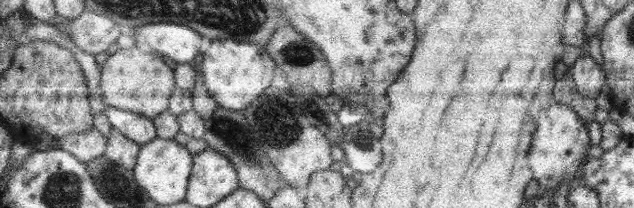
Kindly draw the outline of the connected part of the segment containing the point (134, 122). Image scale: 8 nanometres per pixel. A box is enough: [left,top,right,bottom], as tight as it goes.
[104,103,160,145]

